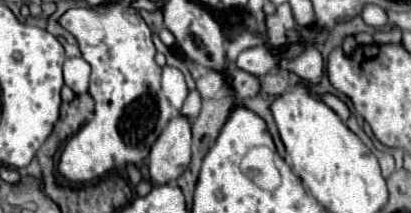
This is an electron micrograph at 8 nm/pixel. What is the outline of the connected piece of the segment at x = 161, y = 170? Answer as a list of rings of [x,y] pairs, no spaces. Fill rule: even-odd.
[[[177,114],[169,120],[149,154],[149,174],[153,184],[175,184],[189,168],[191,160],[191,120]]]

